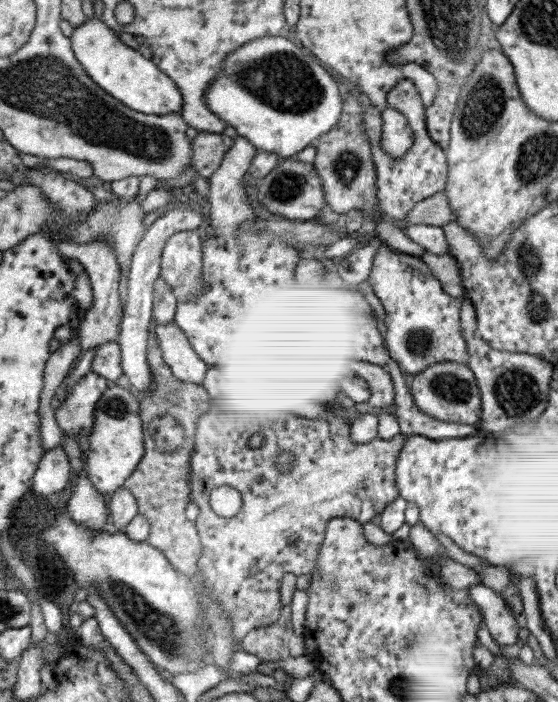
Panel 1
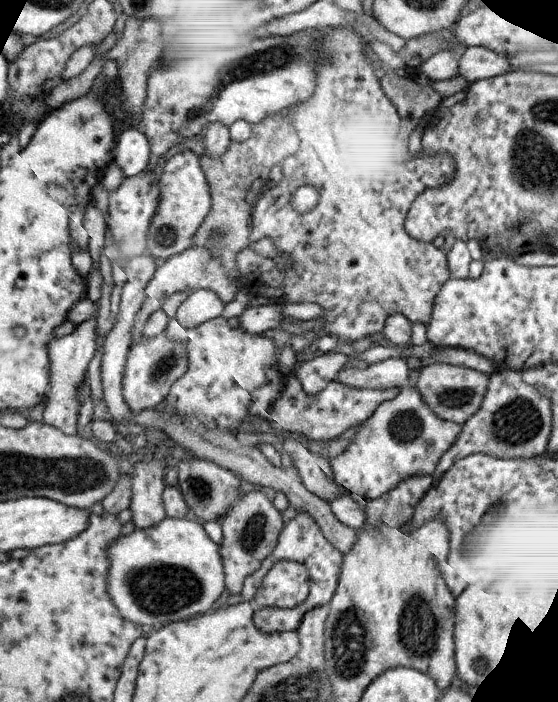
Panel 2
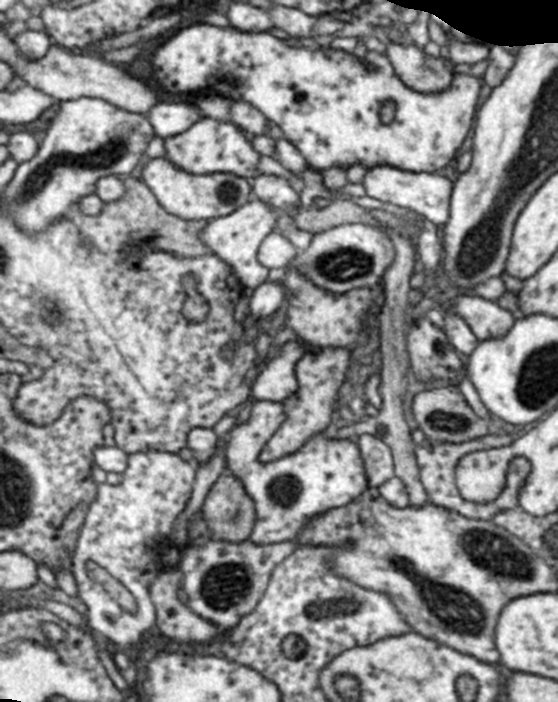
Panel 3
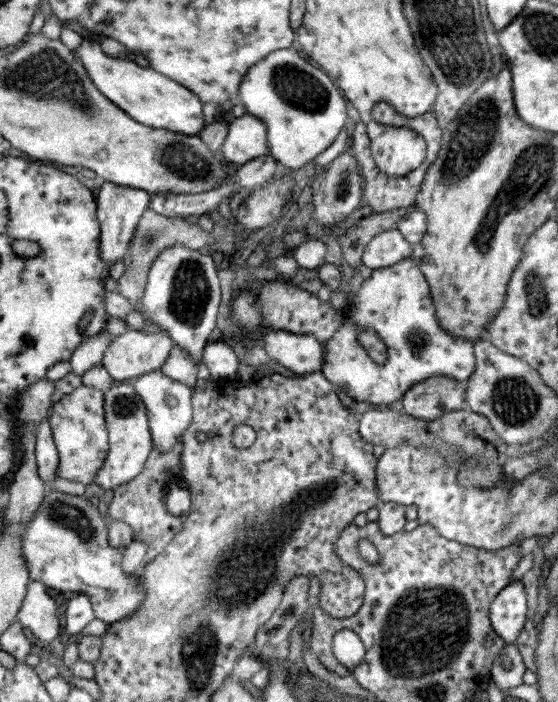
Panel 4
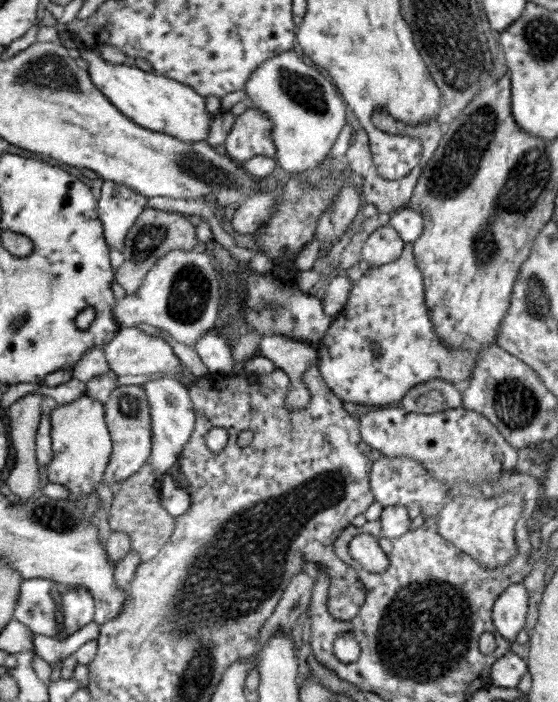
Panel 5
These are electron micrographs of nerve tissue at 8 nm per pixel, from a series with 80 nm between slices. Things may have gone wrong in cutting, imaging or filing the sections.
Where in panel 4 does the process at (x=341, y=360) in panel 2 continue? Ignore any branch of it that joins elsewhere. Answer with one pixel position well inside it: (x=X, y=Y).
(x=302, y=354)

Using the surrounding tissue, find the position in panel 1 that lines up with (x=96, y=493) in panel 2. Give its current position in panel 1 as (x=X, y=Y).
(x=187, y=141)

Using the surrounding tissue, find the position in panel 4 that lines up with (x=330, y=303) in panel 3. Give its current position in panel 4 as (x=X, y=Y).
(x=230, y=301)

